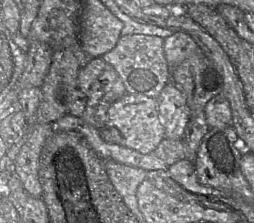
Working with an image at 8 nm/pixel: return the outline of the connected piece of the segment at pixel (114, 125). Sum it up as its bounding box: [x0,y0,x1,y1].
[105,93,165,154]

